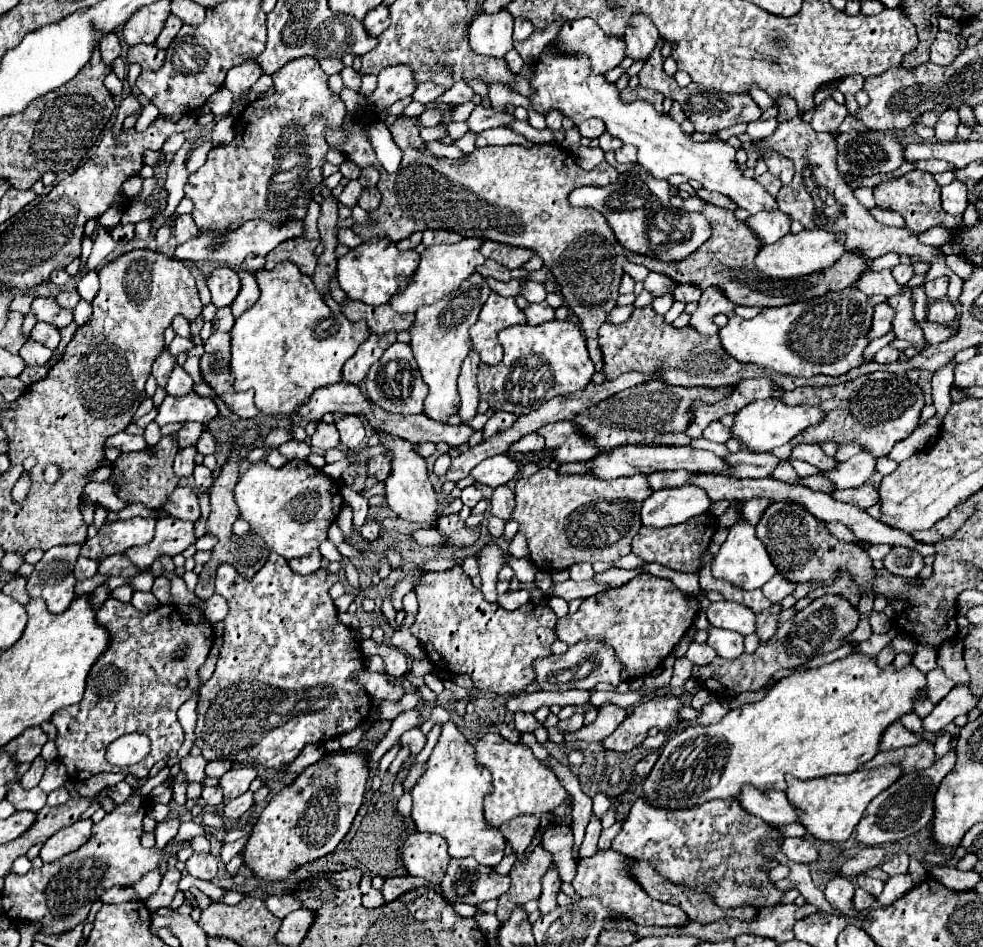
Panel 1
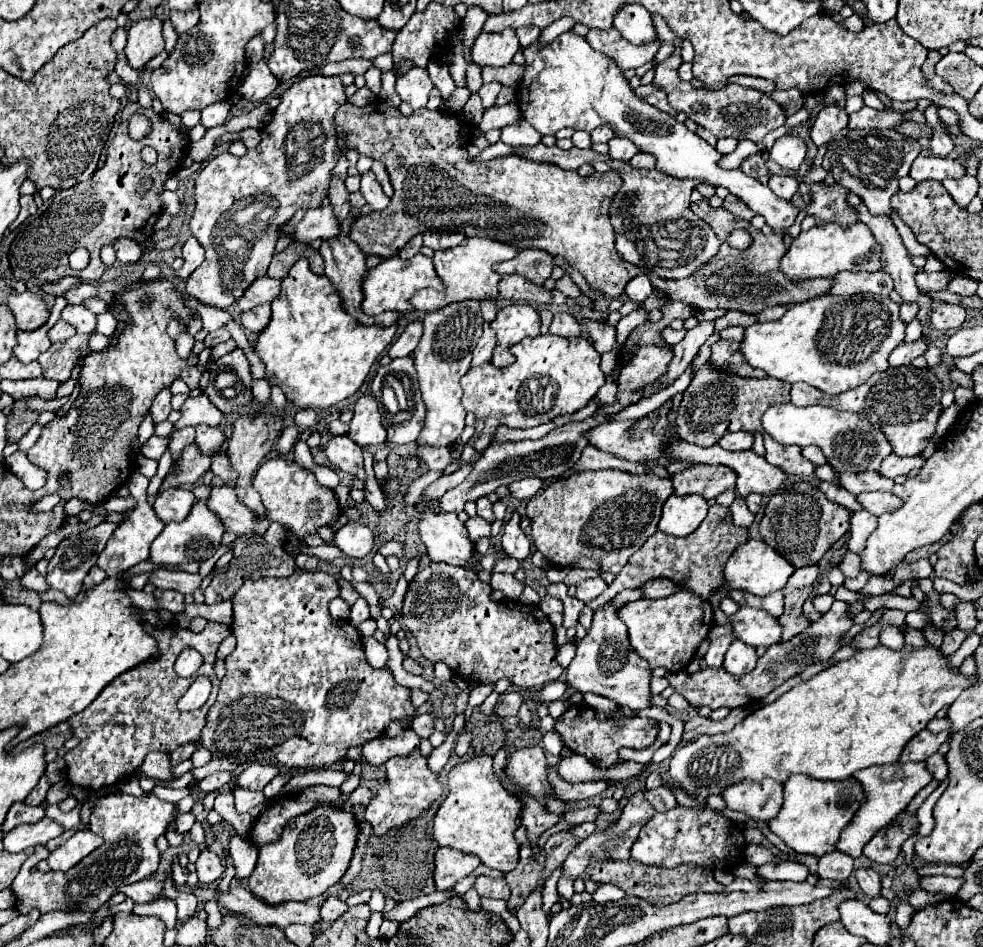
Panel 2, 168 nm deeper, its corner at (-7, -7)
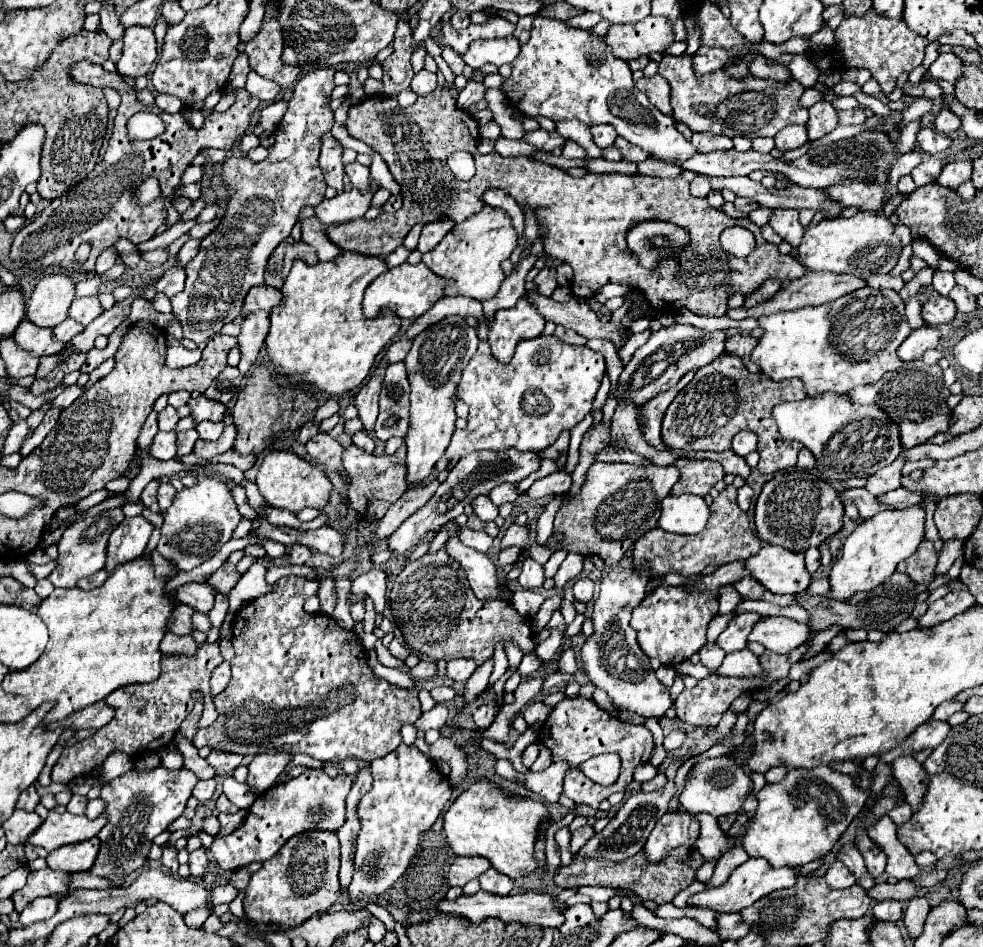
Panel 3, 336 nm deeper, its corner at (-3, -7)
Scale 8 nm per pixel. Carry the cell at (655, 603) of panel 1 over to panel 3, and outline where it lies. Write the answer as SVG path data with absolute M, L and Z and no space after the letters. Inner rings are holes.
M661 584L633 610L631 628L637 632L639 646L649 658L659 658L665 666L673 666L681 660L687 660L691 654L699 652L705 646L707 624L717 614L719 602L713 592L689 592L683 586Z

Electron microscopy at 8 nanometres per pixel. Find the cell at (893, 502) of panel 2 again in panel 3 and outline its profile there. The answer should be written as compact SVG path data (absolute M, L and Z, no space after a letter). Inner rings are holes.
M899 488L899 490L893 490L893 492L887 492L887 496L879 496L879 502L887 504L887 506L893 506L893 508L911 508L911 506L917 506L921 504L921 496L919 492L913 492L913 490L907 490L907 488Z

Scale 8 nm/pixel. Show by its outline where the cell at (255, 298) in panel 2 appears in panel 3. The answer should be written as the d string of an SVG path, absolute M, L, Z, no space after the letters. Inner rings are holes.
M261 284L261 286L255 286L255 288L251 288L251 292L247 294L247 298L245 298L245 304L243 304L243 310L247 312L247 314L251 314L251 312L255 312L255 310L271 310L273 306L277 306L281 302L281 292L279 290L275 290L275 288L271 288L271 286L265 286L265 284Z

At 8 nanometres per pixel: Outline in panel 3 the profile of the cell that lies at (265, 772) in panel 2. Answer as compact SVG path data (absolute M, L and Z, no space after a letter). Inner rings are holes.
M269 752L269 754L255 756L249 764L247 784L257 786L259 792L273 788L277 784L277 776L285 770L289 762L291 762L291 756L287 752Z

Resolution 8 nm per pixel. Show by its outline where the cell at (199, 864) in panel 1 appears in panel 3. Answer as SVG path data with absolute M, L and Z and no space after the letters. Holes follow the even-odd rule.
M199 848L195 852L191 852L191 858L189 858L189 868L191 868L191 876L203 876L205 870L207 870L207 864L209 864L209 858L207 858L207 852L205 848Z

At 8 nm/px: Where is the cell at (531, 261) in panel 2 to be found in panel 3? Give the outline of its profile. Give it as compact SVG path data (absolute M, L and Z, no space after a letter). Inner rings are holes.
M545 266L539 274L537 274L537 278L535 278L535 282L539 284L539 294L543 294L543 296L551 296L553 292L555 292L555 288L557 288L557 276L555 276L555 268L551 266Z

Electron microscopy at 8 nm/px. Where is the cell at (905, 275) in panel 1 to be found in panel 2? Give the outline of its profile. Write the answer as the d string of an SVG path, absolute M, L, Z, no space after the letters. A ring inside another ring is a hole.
M941 270L941 272L935 272L935 274L927 274L927 272L917 272L915 274L915 284L921 292L939 292L939 290L945 290L947 284L951 280L951 274L947 270Z

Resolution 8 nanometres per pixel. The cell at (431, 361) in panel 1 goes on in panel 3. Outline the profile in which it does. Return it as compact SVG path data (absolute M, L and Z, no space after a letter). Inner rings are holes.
M459 316L451 320L441 320L439 324L423 330L415 336L413 346L405 358L407 378L411 384L411 416L407 430L407 460L405 460L405 482L407 486L421 486L433 472L437 460L449 446L451 434L455 430L455 402L461 372L469 364L475 348L479 344L477 332L467 326Z

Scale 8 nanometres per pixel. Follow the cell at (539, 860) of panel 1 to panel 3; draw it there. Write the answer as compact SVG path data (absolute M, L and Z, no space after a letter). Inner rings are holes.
M589 824L577 828L577 830L573 832L573 838L571 838L571 852L577 854L577 852L587 844L587 840L589 840L593 834L595 834L595 830L593 830L593 826L589 826Z

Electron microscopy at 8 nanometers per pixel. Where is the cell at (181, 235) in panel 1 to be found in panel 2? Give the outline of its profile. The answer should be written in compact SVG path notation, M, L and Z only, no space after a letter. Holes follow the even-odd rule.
M191 236L191 238L185 240L185 244L183 244L183 258L185 258L185 266L183 266L183 270L177 270L175 274L185 280L205 260L205 250L203 250L203 246L199 244L197 238Z

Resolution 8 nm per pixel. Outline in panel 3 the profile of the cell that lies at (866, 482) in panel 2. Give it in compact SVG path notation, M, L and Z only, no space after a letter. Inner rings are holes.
M899 456L893 464L889 464L887 468L875 472L869 482L867 482L867 490L871 490L875 496L887 494L891 490L897 490L901 486L901 468L905 464L905 456Z

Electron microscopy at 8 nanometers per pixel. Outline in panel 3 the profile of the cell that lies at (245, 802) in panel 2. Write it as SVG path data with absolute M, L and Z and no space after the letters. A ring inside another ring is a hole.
M227 776L227 778L223 780L223 794L225 794L235 806L239 806L239 808L243 808L243 810L251 808L251 804L253 804L255 798L257 798L255 794L251 794L251 790L249 790L247 784L237 782L233 776Z

